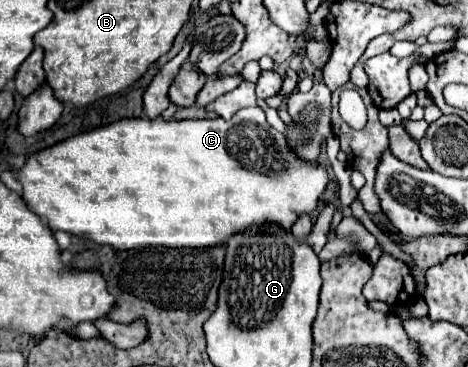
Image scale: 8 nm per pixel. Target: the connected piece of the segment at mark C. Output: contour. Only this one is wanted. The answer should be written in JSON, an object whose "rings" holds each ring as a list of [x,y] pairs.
{"rings":[[[245,107],[239,113],[235,113],[235,117],[229,121],[225,121],[221,117],[201,119],[201,121],[199,119],[195,119],[195,121],[163,121],[159,117],[155,121],[149,121],[149,119],[141,117],[141,119],[121,119],[117,123],[79,133],[75,137],[65,139],[63,143],[57,143],[49,149],[33,153],[27,159],[25,167],[19,171],[19,183],[23,185],[23,201],[41,219],[47,217],[47,223],[51,229],[61,229],[61,231],[67,231],[71,235],[85,237],[97,245],[109,245],[115,251],[131,251],[131,249],[141,249],[141,247],[151,247],[151,245],[163,245],[163,247],[175,247],[175,249],[181,249],[181,247],[203,249],[203,247],[225,245],[233,233],[243,233],[243,229],[249,229],[251,225],[263,225],[267,221],[283,225],[283,229],[289,231],[299,215],[315,211],[315,207],[319,205],[319,201],[329,185],[329,175],[327,175],[325,165],[321,165],[319,161],[299,159],[293,153],[293,149],[287,145],[285,135],[267,123],[261,107]]]}

